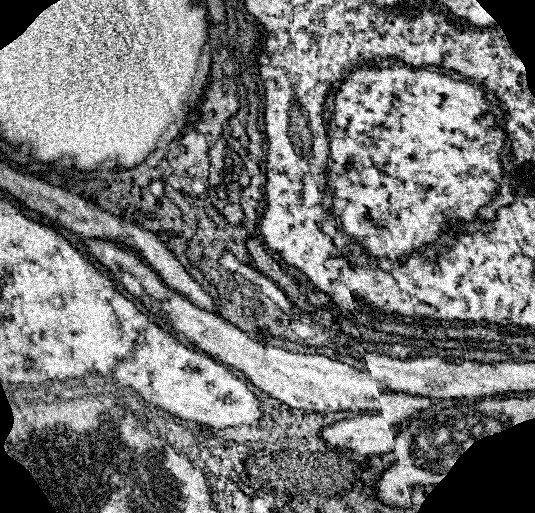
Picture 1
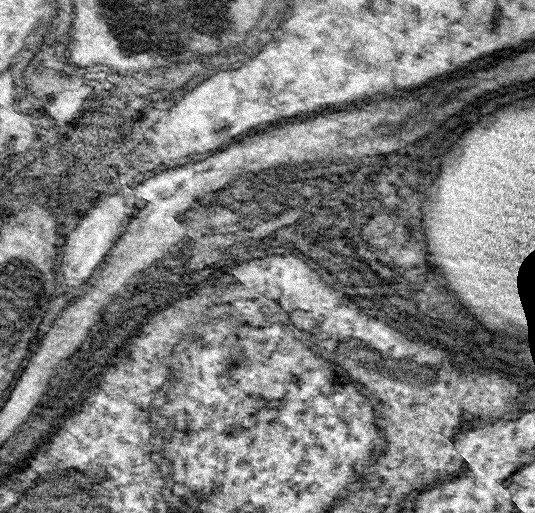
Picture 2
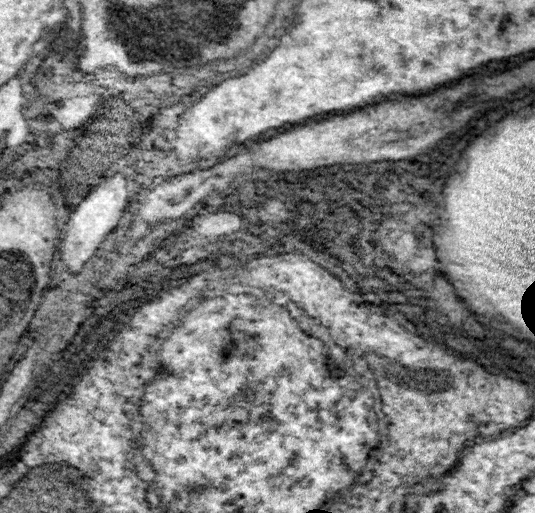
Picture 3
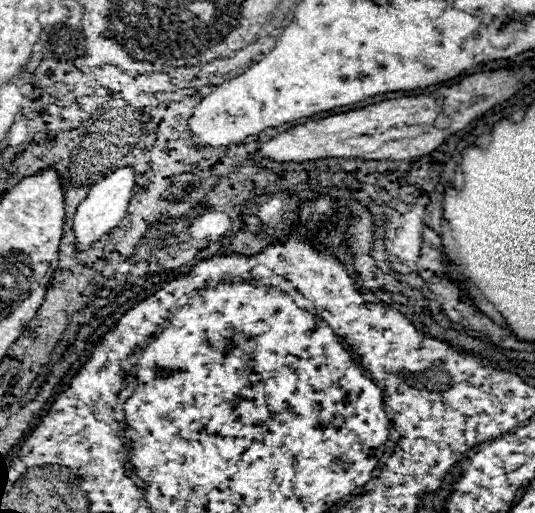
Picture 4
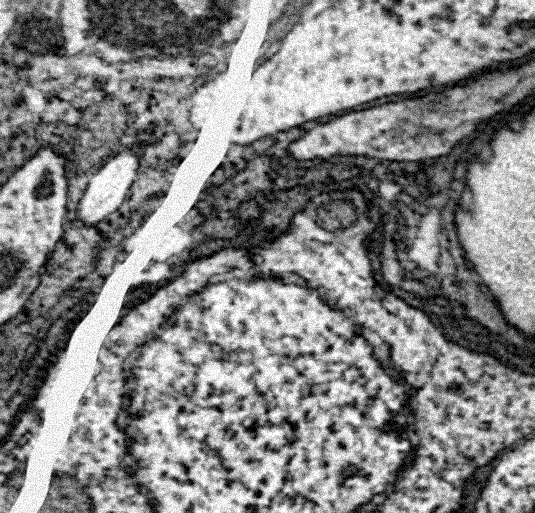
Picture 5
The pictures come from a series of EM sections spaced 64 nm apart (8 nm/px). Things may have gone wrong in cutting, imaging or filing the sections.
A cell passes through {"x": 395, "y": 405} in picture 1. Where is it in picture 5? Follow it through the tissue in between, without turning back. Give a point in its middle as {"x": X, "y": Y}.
{"x": 106, "y": 193}

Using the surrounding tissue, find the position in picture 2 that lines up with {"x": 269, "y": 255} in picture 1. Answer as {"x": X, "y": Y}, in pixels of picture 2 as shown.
{"x": 270, "y": 256}

